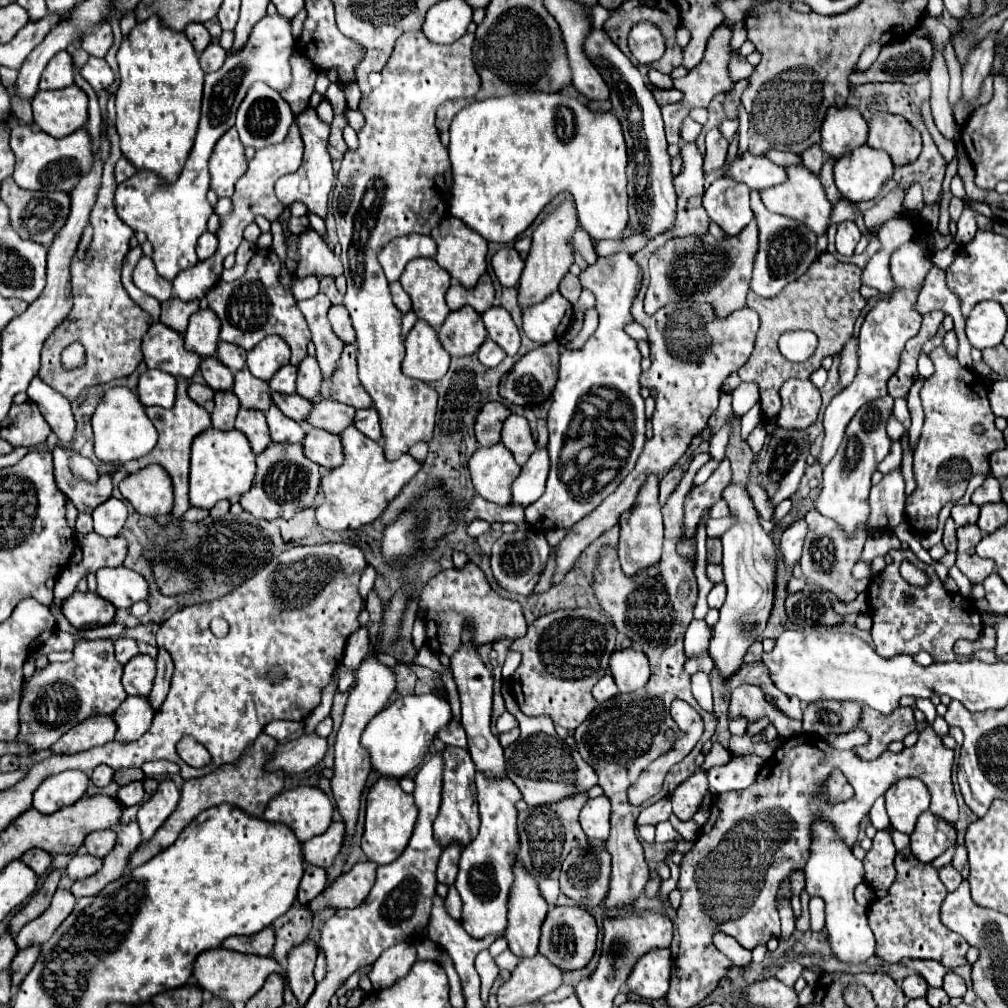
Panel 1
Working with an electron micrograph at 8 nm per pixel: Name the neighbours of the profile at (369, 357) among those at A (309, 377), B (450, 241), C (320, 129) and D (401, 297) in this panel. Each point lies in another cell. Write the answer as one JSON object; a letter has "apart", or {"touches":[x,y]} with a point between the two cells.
{"A":"apart","B":{"touches":[441,218]},"C":{"touches":[333,186]},"D":{"touches":[392,301]}}

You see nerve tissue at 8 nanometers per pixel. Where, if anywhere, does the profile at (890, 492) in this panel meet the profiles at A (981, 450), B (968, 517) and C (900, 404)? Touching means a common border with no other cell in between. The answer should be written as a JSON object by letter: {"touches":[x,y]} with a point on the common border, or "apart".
{"A":{"touches":[904,509]},"B":"apart","C":"apart"}

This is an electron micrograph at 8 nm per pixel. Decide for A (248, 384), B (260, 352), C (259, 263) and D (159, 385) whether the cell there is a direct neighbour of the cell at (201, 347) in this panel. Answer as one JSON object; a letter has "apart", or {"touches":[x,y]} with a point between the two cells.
{"A":"apart","B":"apart","C":{"touches":[218,320]},"D":"apart"}

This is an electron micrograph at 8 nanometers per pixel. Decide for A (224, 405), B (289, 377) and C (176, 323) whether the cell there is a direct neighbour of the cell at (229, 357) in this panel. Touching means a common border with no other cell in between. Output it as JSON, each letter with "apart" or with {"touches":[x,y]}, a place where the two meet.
{"A":"apart","B":"apart","C":"apart"}

